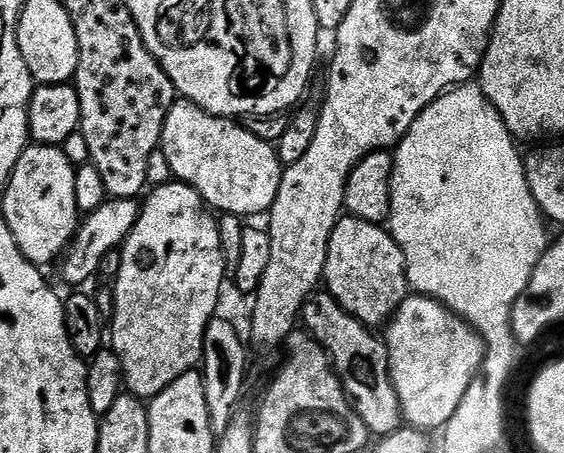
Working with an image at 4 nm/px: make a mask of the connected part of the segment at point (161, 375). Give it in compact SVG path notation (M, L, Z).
M172 179L151 192L143 198L140 217L119 250L120 270L114 279L114 311L110 320L110 348L120 360L123 384L127 392L141 399L157 397L178 375L201 364L206 327L217 316L216 304L226 278L218 221L198 191Z

